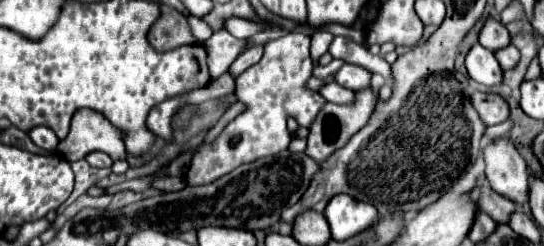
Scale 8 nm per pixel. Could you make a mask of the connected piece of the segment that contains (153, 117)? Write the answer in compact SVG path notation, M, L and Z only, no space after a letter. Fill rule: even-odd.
M165 100L163 104L151 108L147 116L147 126L151 132L161 138L171 138L171 116L175 116L175 108L179 108L179 104L183 104L183 100Z

